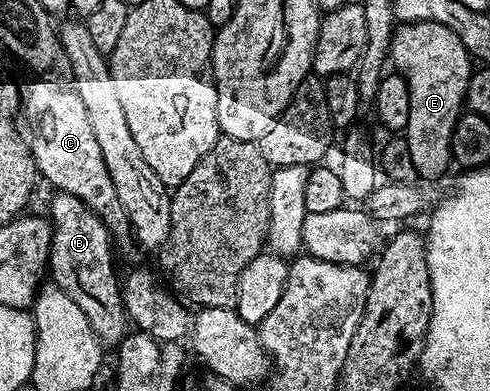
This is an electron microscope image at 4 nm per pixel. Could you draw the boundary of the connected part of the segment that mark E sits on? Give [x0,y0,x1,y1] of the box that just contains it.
[389,23,473,181]

